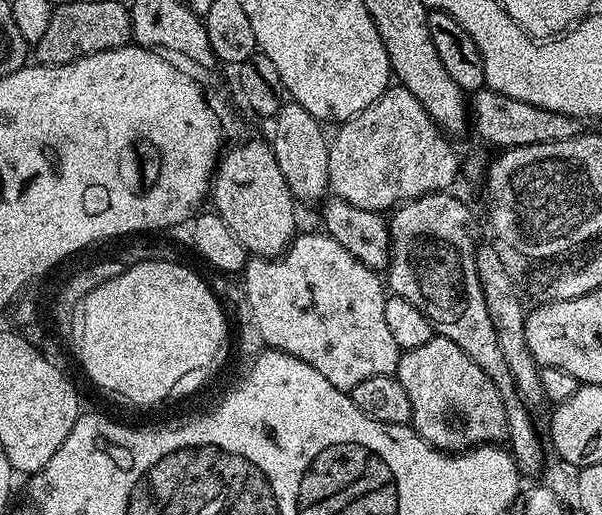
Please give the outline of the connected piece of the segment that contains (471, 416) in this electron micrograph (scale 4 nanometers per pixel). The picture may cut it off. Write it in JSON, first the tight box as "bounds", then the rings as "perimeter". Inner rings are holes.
{"bounds":[396,334,507,454],"perimeter":[[[435,334],[428,342],[424,342],[424,346],[405,349],[398,357],[396,375],[408,393],[408,402],[412,402],[410,424],[418,436],[434,448],[447,454],[461,454],[468,448],[507,439],[506,411],[496,386],[488,374],[484,374],[484,370],[480,370],[480,366],[476,366],[476,362],[472,362],[472,358],[468,358],[460,346],[456,346],[456,342]]]}

